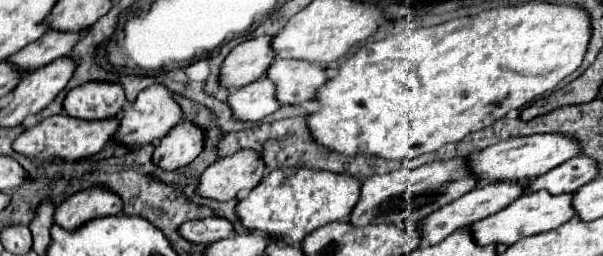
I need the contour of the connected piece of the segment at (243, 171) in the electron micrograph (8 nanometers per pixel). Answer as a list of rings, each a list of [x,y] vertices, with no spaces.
[[[234,153],[234,157],[218,159],[200,175],[196,193],[214,201],[230,201],[240,197],[244,191],[252,191],[260,183],[262,175],[262,165],[258,165],[258,157],[254,157],[254,153]]]

